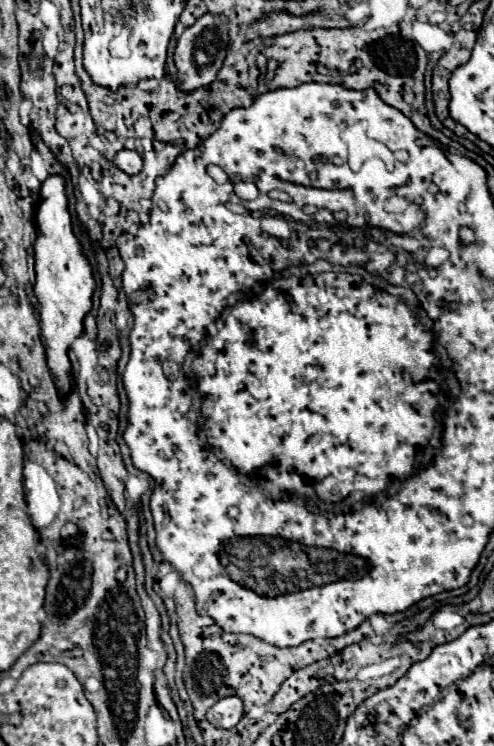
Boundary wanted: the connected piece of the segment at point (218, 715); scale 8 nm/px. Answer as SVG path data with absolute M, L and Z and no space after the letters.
M229 696L219 700L215 706L207 710L207 720L217 728L233 728L243 718L243 704L237 696Z

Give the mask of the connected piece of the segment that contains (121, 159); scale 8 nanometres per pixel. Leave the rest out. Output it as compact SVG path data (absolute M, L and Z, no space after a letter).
M121 150L115 154L113 158L113 164L123 170L125 174L139 174L141 168L143 168L143 160L141 156L137 156L137 152L133 150Z

